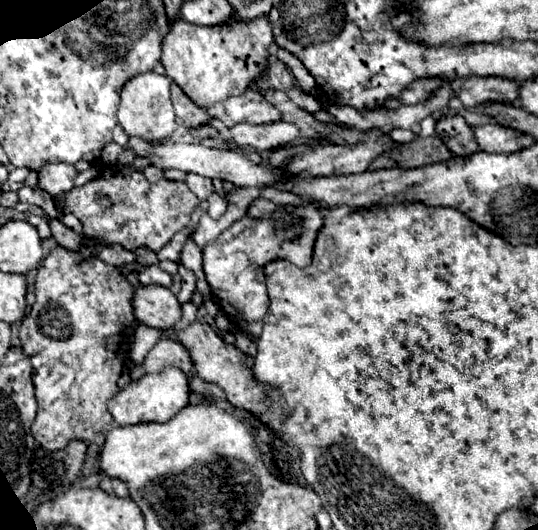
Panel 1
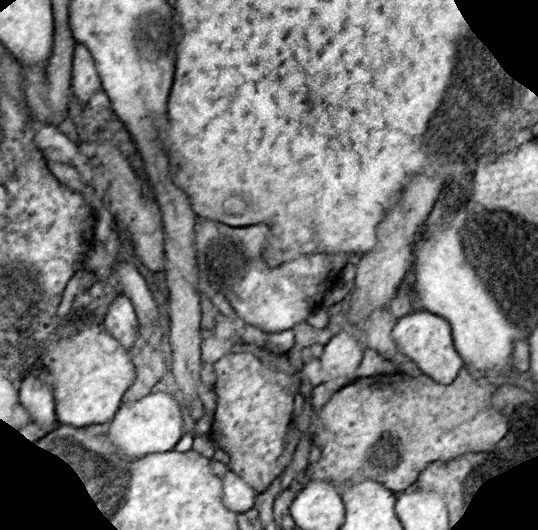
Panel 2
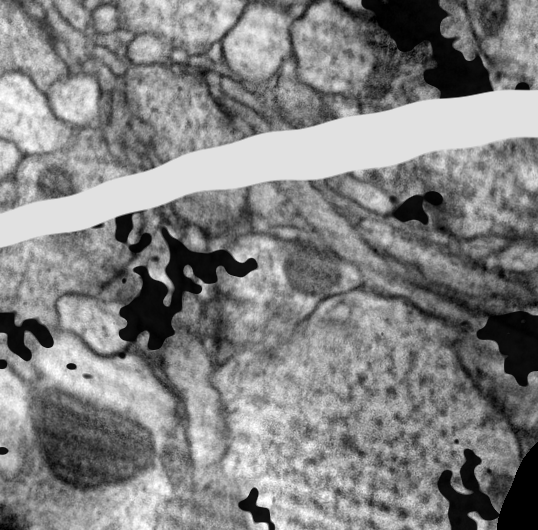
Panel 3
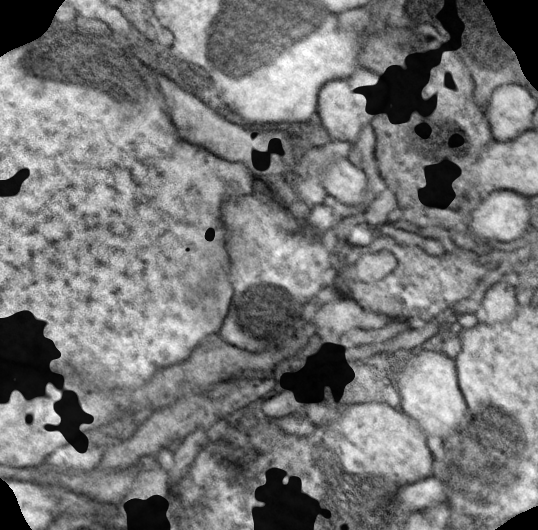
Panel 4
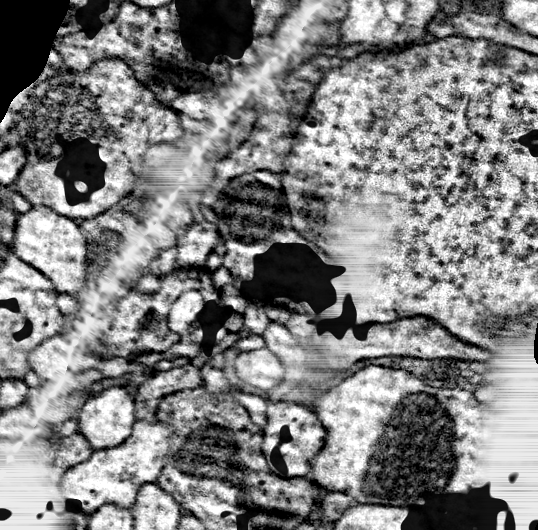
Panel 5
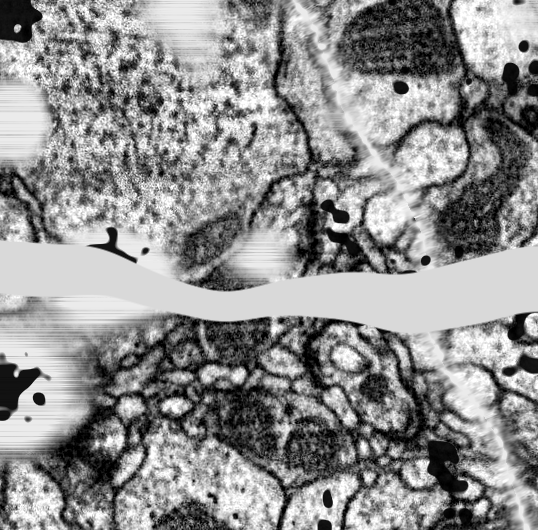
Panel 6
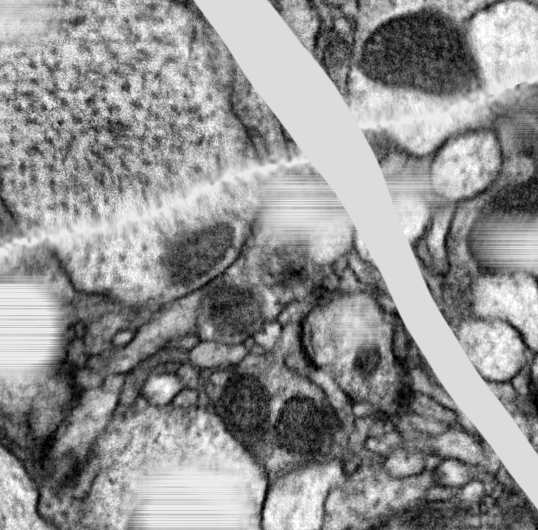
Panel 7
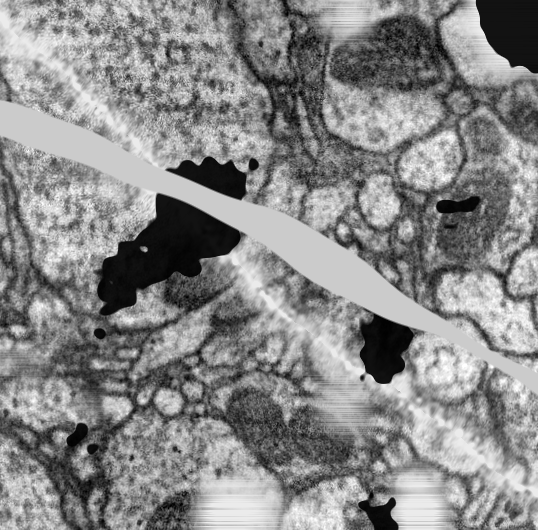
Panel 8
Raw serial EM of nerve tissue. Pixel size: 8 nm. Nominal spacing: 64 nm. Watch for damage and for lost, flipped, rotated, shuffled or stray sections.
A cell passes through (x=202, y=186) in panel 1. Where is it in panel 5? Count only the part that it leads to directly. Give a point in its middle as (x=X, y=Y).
(x=197, y=243)

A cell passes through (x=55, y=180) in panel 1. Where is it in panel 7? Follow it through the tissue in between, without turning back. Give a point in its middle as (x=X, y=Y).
(x=406, y=461)

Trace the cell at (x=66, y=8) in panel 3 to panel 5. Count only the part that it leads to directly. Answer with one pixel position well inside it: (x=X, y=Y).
(x=14, y=422)

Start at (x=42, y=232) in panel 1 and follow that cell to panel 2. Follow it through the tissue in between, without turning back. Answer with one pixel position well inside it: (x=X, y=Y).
(x=281, y=512)

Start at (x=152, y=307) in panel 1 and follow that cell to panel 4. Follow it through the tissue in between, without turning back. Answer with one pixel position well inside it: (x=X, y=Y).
(x=347, y=184)

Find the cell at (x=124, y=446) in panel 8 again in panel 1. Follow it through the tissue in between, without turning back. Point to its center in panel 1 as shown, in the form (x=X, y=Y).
(x=214, y=64)

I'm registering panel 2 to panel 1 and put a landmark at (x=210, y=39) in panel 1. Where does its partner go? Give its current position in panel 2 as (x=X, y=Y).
(x=67, y=381)

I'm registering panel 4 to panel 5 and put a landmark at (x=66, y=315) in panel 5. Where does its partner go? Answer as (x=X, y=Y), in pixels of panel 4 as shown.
(x=460, y=337)

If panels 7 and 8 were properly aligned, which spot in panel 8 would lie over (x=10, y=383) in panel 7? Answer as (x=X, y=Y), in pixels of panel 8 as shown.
(x=26, y=395)

